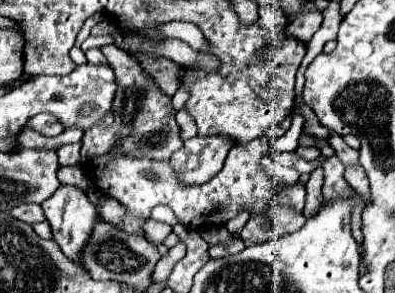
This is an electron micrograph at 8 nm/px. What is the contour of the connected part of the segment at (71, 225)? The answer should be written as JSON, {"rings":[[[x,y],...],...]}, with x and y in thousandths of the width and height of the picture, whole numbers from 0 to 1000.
{"rings":[[[157,628],[132,676],[106,689],[106,710],[132,771],[132,805],[152,833],[157,860],[187,894],[203,894],[197,867],[243,751],[243,710],[223,683],[218,655],[197,635]]]}

